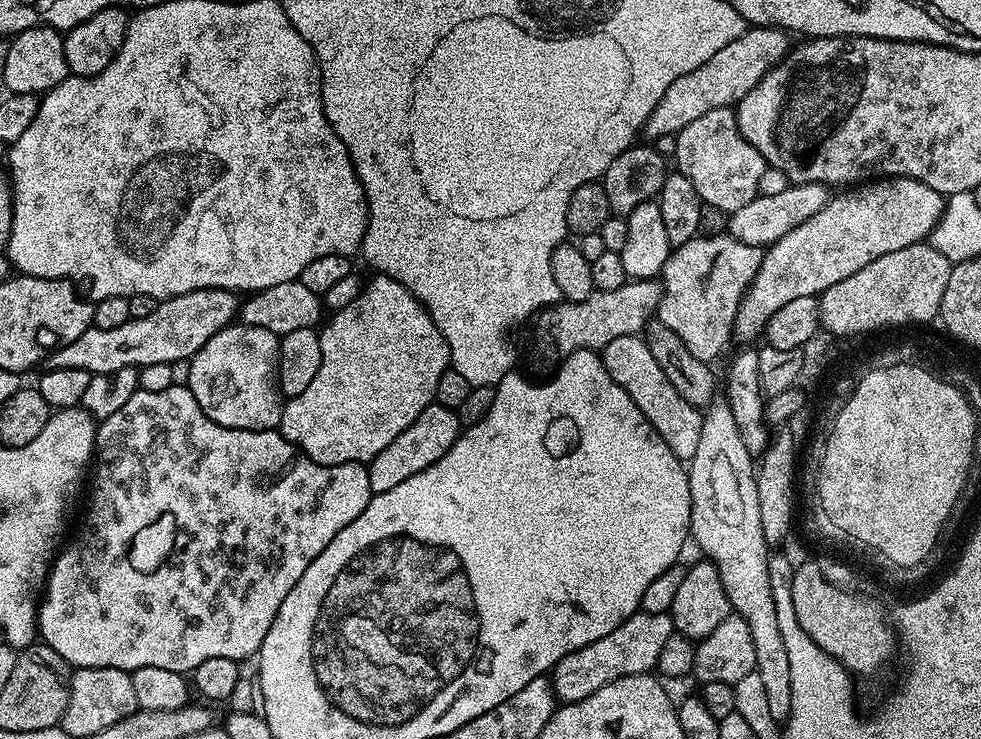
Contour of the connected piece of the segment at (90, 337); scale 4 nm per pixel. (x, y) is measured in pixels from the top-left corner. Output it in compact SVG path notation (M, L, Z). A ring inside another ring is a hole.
M221 288L190 290L190 294L159 301L157 309L146 318L127 320L115 330L87 328L82 338L51 353L46 364L48 368L81 368L91 373L102 373L115 372L123 367L141 369L151 364L174 365L179 360L191 361L195 352L202 350L218 330L228 327L237 316L237 293Z

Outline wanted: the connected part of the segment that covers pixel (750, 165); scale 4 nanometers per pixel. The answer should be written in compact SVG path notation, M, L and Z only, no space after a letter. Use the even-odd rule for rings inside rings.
M719 108L702 114L702 118L690 122L690 126L676 133L674 143L675 171L690 178L694 190L698 190L701 205L718 206L718 210L731 214L742 210L746 202L758 195L758 182L766 165L762 154L742 138L732 108Z

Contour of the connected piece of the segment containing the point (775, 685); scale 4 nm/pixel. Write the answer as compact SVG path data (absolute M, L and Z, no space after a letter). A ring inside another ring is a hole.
M727 399L713 400L703 417L698 454L694 454L686 468L692 503L690 536L704 551L701 553L715 564L735 615L742 617L749 627L754 642L755 672L766 689L770 714L774 714L777 722L783 722L790 714L790 658L774 610L768 573L770 546L762 534L762 518L758 515L754 457L742 443L738 422L734 422L734 414L730 414Z

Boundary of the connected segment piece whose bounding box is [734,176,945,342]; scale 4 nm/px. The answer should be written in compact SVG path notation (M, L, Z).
M905 176L877 178L841 192L844 192L841 196L833 195L828 204L818 210L818 214L814 214L814 218L806 218L802 226L794 226L790 234L782 234L778 242L768 245L762 258L762 266L738 306L734 322L734 336L737 341L752 342L755 336L759 337L774 310L782 310L786 302L794 302L794 298L816 296L834 286L834 282L850 278L850 274L862 270L862 266L874 262L874 258L882 258L882 254L894 254L894 250L927 241L940 220L940 215L944 213L945 197L930 190L930 186Z

